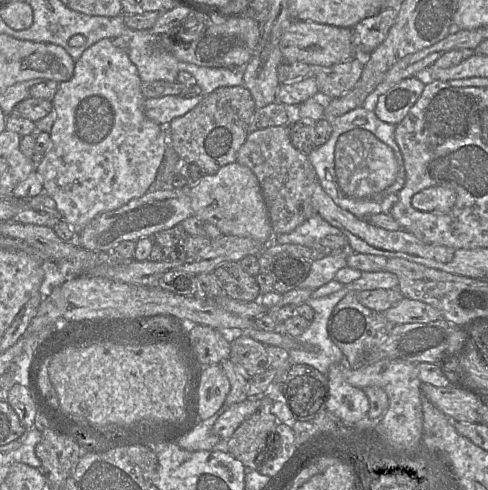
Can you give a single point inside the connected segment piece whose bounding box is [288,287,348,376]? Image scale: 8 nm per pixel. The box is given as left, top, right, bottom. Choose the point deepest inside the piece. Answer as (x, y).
(315, 348)

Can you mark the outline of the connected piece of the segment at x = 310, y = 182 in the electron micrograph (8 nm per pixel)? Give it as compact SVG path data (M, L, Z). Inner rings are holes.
M272 126L249 133L236 159L238 163L251 169L259 181L274 231L274 241L276 241L276 236L294 231L315 213L312 194L317 179L316 171L308 155L296 149L292 144L288 126Z

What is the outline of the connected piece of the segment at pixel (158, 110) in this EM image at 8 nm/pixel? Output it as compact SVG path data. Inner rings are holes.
M203 94L193 97L168 95L144 101L145 115L152 121L167 126L174 118L181 117L195 108L204 98Z

